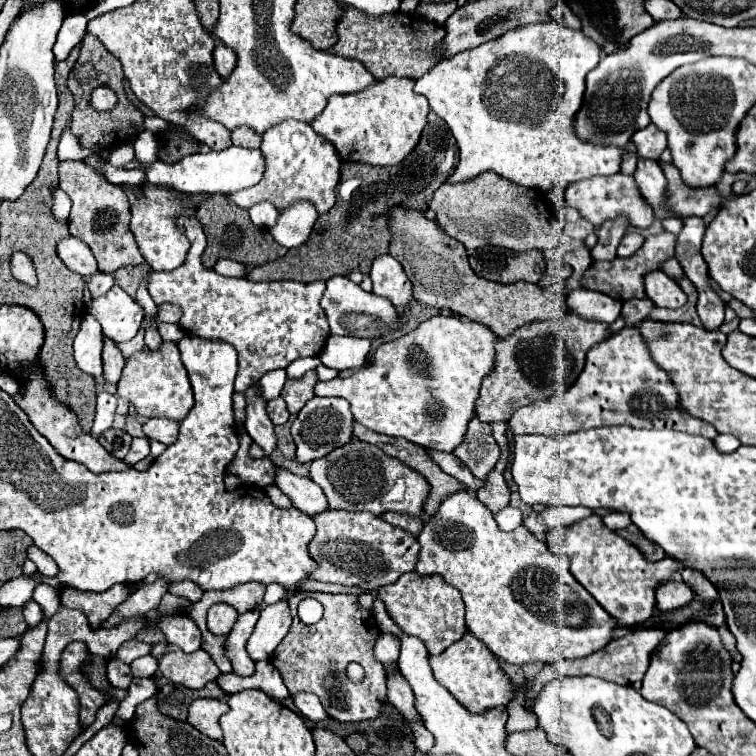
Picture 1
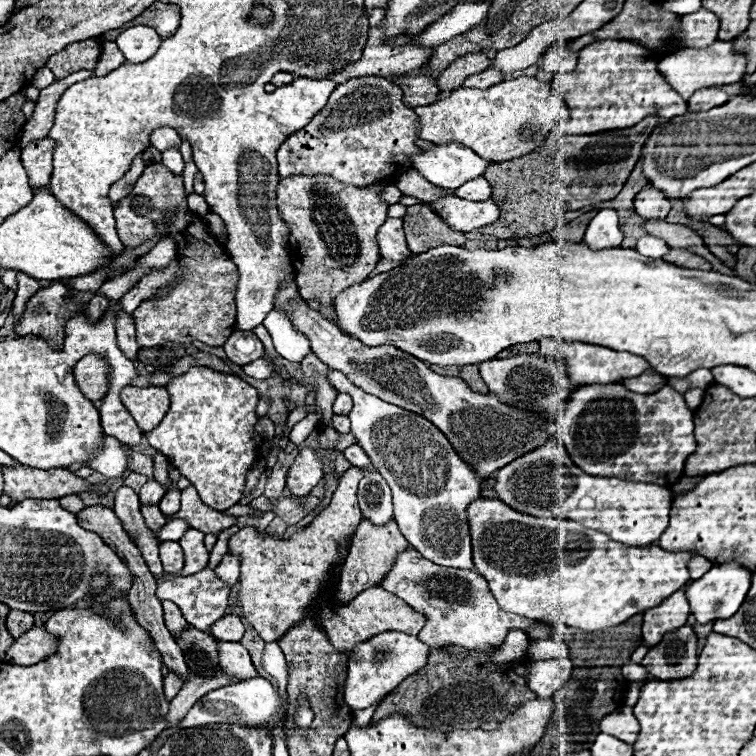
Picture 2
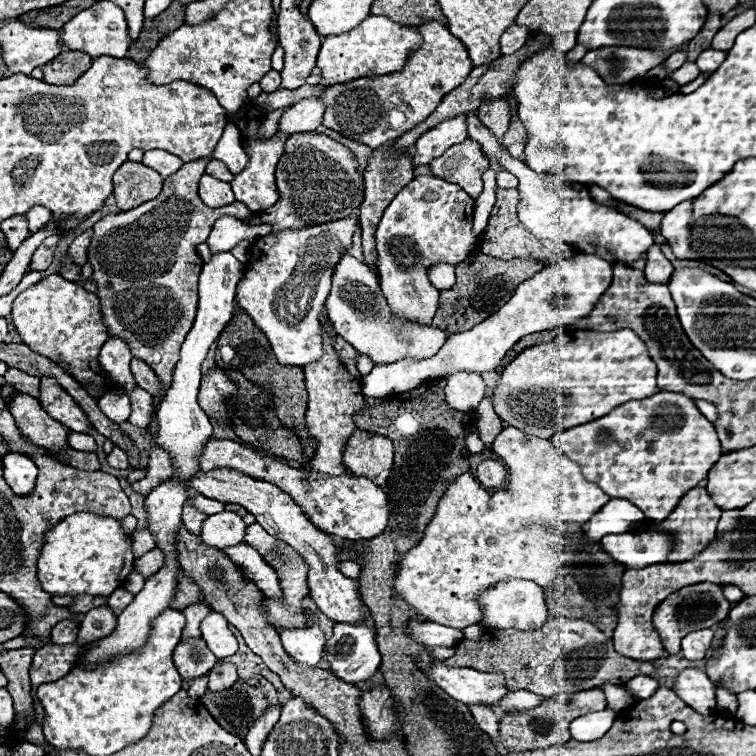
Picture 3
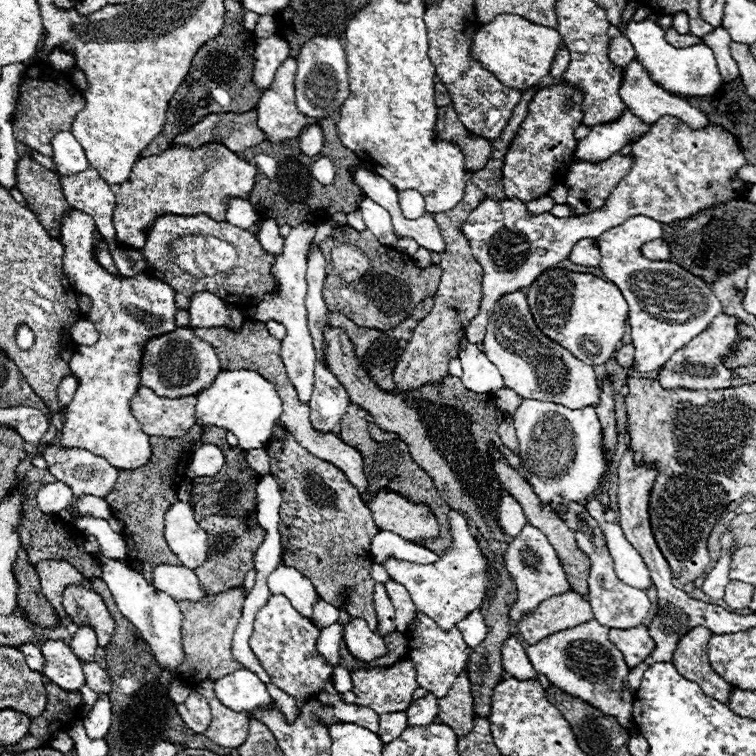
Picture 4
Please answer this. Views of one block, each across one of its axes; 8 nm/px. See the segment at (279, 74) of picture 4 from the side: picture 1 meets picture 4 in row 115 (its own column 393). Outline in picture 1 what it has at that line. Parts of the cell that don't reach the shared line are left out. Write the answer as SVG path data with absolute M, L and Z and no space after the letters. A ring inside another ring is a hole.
M384 254L372 262L370 278L374 282L374 292L378 296L390 298L398 310L414 300L410 278L390 254Z

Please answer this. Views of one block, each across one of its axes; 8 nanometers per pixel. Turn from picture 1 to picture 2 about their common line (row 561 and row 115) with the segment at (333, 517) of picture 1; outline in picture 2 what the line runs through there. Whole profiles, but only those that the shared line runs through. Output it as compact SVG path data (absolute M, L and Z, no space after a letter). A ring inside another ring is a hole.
M352 78L352 82L338 84L330 94L326 106L304 126L300 132L292 134L278 150L278 172L282 178L288 176L316 176L328 174L342 184L352 186L372 186L382 178L396 182L404 172L412 168L410 158L420 154L416 146L418 136L418 116L410 106L404 104L402 90L386 78Z

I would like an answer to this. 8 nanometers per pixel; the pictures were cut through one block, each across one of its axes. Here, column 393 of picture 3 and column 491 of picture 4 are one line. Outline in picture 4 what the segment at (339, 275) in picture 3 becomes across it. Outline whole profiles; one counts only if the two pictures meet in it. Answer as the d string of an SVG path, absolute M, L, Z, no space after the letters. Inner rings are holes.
M522 290L504 294L496 302L482 344L484 344L484 354L490 358L490 362L494 362L494 366L498 366L504 384L522 398L556 402L566 408L596 406L600 400L598 398L600 388L592 366L572 356L566 348L558 346L556 342L550 342L550 338L546 338L538 330L528 310L526 294Z

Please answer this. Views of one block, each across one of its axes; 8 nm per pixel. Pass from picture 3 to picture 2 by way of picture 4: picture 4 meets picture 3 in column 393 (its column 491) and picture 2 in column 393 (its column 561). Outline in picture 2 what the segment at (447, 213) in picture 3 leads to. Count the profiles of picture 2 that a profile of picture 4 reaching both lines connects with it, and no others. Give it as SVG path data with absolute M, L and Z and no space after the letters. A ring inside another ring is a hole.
M386 218L386 222L380 226L380 230L376 234L376 240L378 240L380 256L384 260L400 262L400 260L406 260L412 254L408 250L406 238L404 238L400 218Z

